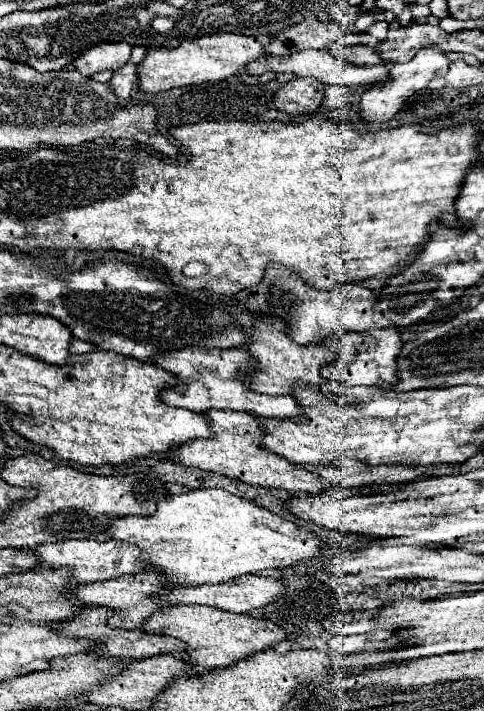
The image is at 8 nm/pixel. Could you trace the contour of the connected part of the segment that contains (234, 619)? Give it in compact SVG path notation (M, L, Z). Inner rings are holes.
M173 605L165 607L163 611L151 615L145 621L143 631L149 633L163 633L177 637L189 645L189 649L183 653L183 657L201 667L201 669L213 669L213 667L227 667L235 665L237 661L265 651L279 641L287 639L285 629L279 625L267 621L267 619L255 619L251 615L239 615L239 613L229 613L223 609L213 609L213 607L201 607L201 605Z

